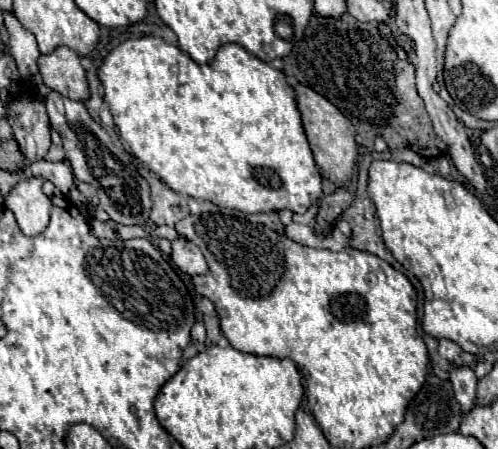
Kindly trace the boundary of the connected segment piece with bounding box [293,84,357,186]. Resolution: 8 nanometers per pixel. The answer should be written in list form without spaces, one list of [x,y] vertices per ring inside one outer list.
[[[293,84],[293,90],[295,90],[295,100],[297,100],[301,120],[303,120],[307,140],[321,174],[327,180],[331,180],[335,186],[347,184],[353,176],[353,166],[357,160],[357,142],[355,142],[353,124],[339,112],[339,108],[335,108],[325,96],[317,94],[309,86]]]

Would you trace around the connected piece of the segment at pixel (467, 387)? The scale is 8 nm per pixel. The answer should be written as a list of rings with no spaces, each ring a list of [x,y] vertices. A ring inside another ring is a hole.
[[[459,366],[451,370],[451,382],[455,388],[455,398],[459,400],[463,412],[469,412],[475,404],[477,394],[477,374],[471,366]]]

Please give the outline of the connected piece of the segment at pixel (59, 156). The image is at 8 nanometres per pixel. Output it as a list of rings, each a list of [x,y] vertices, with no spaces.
[[[51,130],[51,148],[49,148],[47,160],[49,162],[61,162],[61,160],[65,160],[65,154],[63,154],[63,148],[61,148],[61,138],[59,138],[59,134],[55,130]]]

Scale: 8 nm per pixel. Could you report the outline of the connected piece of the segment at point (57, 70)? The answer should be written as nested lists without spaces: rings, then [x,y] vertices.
[[[57,46],[51,54],[41,54],[37,66],[49,90],[63,92],[63,96],[71,96],[73,100],[85,100],[89,96],[81,58],[71,48]]]

